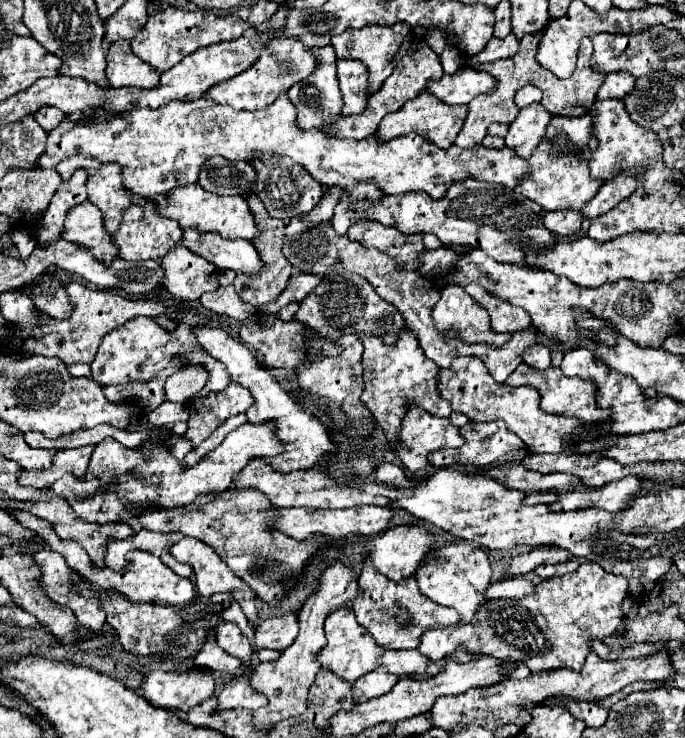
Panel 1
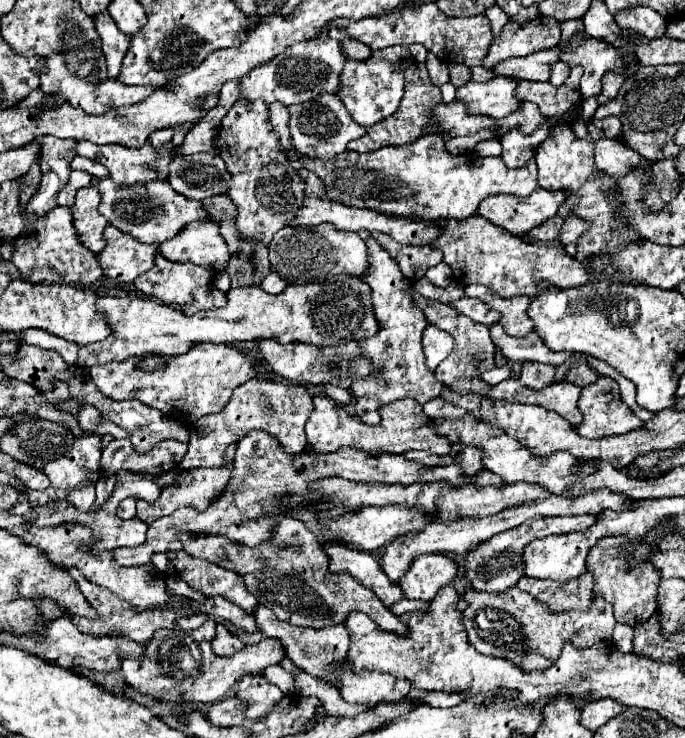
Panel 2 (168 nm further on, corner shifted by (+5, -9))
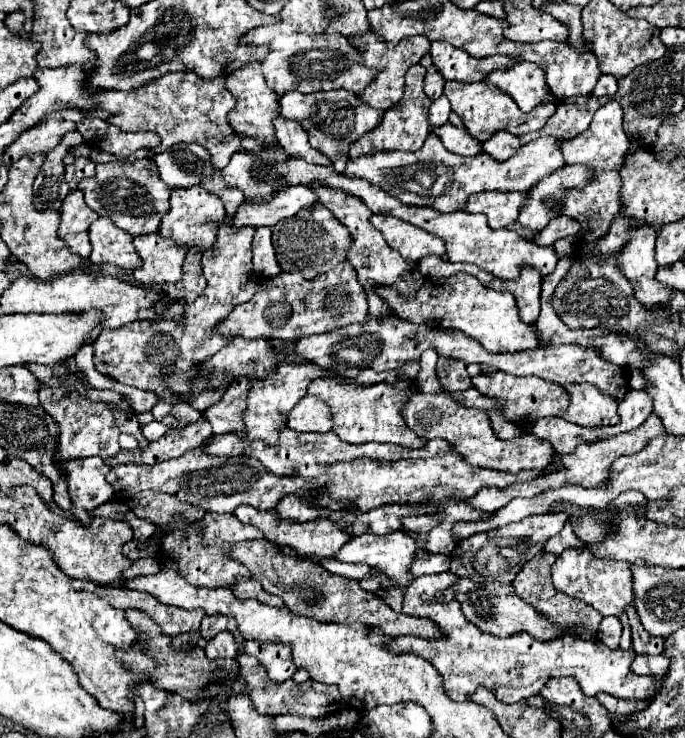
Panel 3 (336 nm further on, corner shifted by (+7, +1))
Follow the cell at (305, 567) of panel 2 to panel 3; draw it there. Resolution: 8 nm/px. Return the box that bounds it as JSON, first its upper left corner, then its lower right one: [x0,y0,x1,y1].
[226,540,440,638]

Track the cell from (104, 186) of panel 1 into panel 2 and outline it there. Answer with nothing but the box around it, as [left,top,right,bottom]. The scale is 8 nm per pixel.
[70,188,108,254]

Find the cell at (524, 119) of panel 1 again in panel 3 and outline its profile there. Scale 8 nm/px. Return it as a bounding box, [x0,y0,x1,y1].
[482,130,520,162]

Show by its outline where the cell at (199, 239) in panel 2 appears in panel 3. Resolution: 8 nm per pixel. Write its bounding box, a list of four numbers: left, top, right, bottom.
[160,186,226,252]

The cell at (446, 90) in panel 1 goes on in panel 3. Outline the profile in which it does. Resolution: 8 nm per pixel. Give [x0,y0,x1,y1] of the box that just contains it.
[482,62,554,112]

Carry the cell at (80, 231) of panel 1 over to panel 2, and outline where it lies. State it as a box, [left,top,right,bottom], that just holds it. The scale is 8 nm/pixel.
[12,184,102,286]

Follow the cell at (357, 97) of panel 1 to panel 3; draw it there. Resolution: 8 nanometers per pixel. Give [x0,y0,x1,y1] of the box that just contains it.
[350,32,430,110]

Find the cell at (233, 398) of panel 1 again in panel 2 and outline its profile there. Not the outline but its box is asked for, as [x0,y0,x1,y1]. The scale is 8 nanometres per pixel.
[182,378,312,470]

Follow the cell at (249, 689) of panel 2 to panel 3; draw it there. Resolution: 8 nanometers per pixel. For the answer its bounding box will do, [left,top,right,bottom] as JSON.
[244,642,296,682]

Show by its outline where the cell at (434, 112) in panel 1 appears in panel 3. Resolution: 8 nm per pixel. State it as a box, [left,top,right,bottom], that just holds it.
[444,82,558,142]

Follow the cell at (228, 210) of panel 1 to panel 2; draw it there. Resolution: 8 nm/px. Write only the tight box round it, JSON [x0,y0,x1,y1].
[98,178,206,244]

